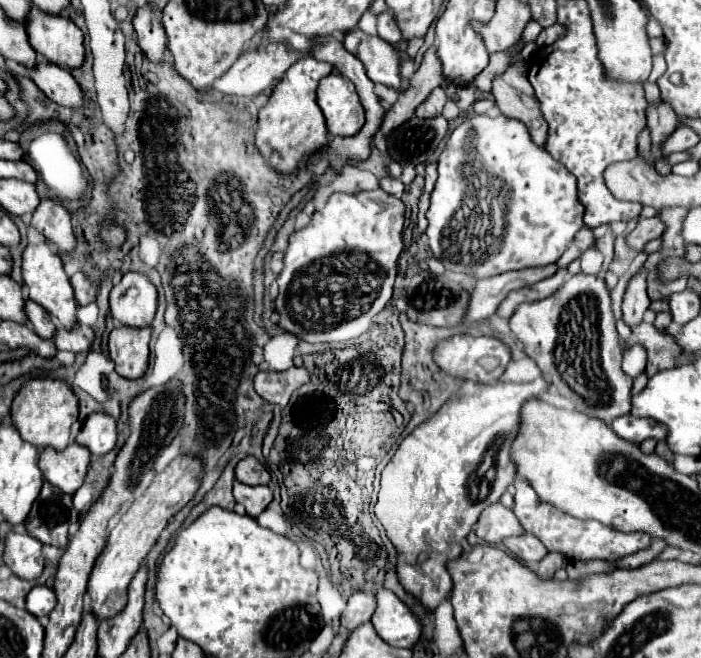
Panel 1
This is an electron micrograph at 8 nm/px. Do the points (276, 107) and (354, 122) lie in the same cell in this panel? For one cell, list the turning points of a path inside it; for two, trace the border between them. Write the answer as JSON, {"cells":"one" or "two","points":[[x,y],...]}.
{"cells":"two","points":[[331,138],[327,130],[325,117],[317,102],[317,94],[319,82],[333,72]]}

